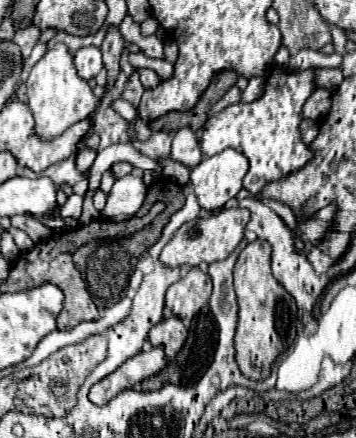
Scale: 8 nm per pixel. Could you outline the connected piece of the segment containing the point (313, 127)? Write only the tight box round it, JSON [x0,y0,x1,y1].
[300,120,320,144]

